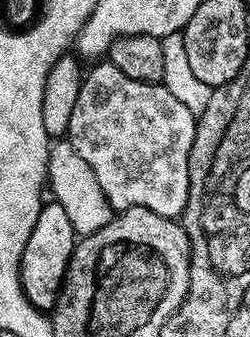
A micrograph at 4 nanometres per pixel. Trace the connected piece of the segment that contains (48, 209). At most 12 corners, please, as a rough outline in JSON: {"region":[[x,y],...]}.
{"region":[[46,201],[20,262],[24,294],[53,307],[77,235],[59,202]]}

